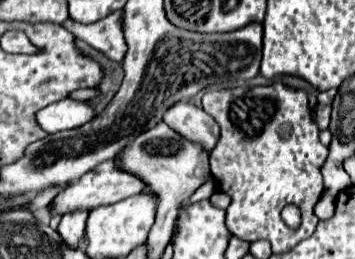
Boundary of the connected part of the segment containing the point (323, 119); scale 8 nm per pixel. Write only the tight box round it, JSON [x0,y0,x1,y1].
[314,105,330,131]

